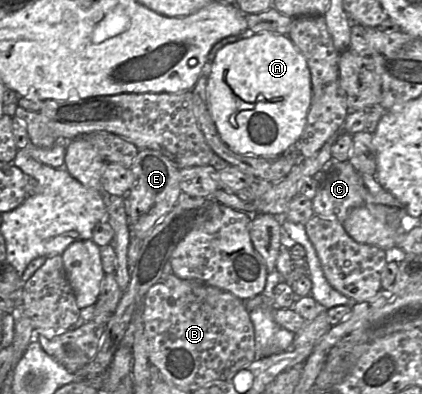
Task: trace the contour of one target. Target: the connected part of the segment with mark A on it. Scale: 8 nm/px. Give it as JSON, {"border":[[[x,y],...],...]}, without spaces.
{"border":[[[263,32],[227,44],[214,58],[207,84],[211,117],[221,140],[233,152],[257,157],[279,157],[301,138],[312,101],[307,61],[287,35]]]}

